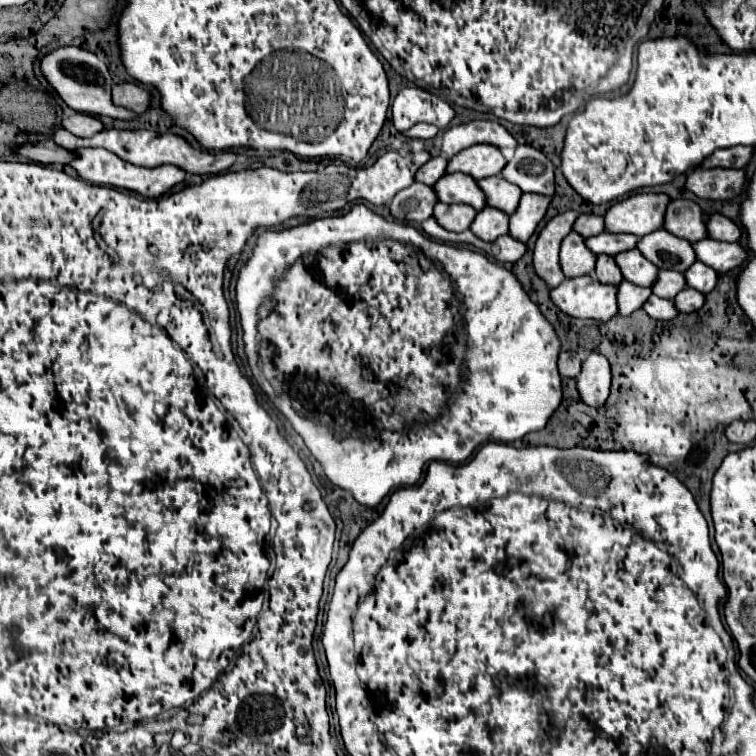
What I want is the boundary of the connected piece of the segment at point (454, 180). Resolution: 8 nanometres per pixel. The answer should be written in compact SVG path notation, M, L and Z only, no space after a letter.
M445 174L433 186L437 200L443 204L469 204L477 212L485 208L485 194L477 182L465 174Z

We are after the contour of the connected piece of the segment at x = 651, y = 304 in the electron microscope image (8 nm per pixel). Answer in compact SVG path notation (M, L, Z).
M651 296L645 302L643 310L655 320L671 320L671 318L675 318L679 314L671 300L665 300L665 298L659 298L659 296Z

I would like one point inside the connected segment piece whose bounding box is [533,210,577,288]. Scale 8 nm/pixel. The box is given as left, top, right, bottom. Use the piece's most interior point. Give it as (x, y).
(546, 252)

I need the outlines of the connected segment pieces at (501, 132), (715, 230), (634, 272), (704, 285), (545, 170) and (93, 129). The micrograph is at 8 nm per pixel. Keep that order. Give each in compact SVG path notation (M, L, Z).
M473 120L469 124L461 124L445 130L443 146L439 154L451 158L473 144L491 144L491 146L499 146L499 150L513 150L517 146L517 140L497 122Z
M711 214L705 222L707 226L707 234L713 240L721 240L721 242L737 242L741 238L741 228L731 222L729 218L725 218L723 214Z
M637 248L617 254L615 262L617 262L623 278L629 280L629 282L633 282L635 286L647 286L647 288L651 288L651 284L655 282L657 266L653 266L651 262L647 262L645 256Z
M695 262L689 270L683 272L683 276L685 276L687 286L699 290L701 294L711 292L717 282L717 272L711 270L709 266L703 266L703 262Z
M517 146L513 156L501 170L501 176L507 182L519 186L521 192L533 192L543 196L553 196L555 192L551 160L531 146Z
M73 114L69 118L63 118L61 128L65 128L67 132L71 132L71 134L75 134L79 138L87 138L87 136L93 136L93 134L101 132L103 124L95 116L89 116L89 114Z

